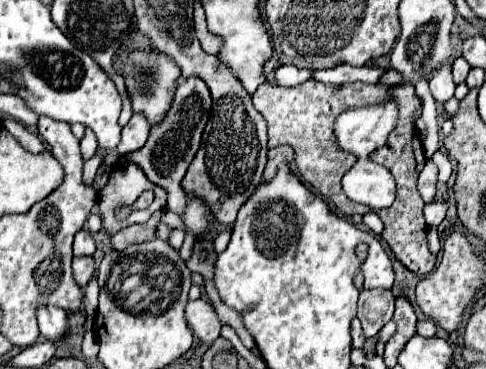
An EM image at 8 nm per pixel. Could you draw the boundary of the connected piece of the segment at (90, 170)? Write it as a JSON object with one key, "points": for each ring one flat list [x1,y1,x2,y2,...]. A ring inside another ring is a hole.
{"points":[[100,148,96,150,95,155,86,161,83,166,83,182,86,185,91,185,94,182,95,175,102,161,99,156]]}

